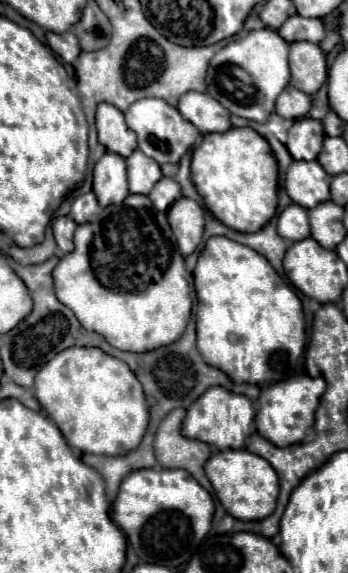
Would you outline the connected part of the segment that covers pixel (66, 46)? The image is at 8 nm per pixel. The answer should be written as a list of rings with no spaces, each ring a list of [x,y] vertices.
[[[46,32],[46,40],[48,46],[52,48],[54,54],[58,54],[64,62],[74,62],[80,54],[80,46],[78,40],[74,38],[72,32],[64,32],[64,34],[54,34],[54,32]]]

